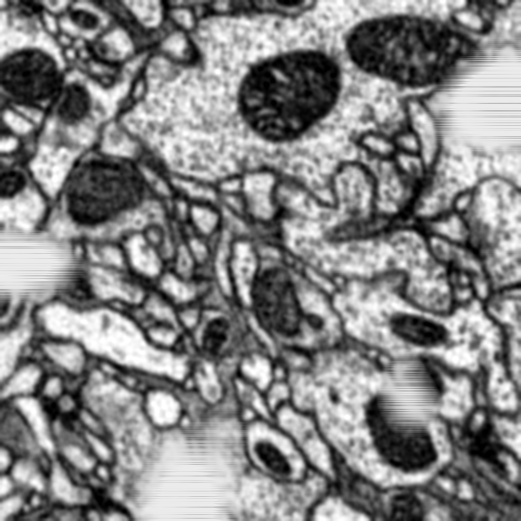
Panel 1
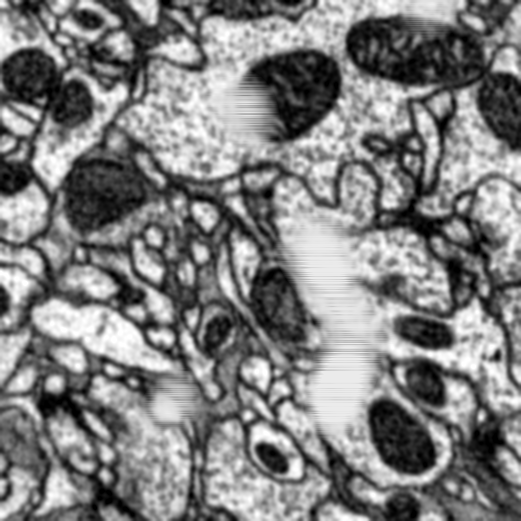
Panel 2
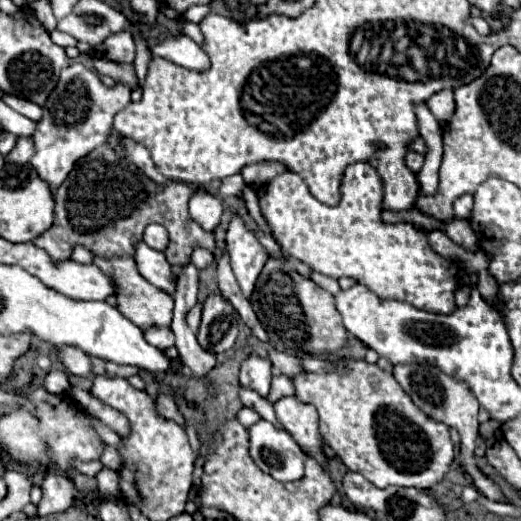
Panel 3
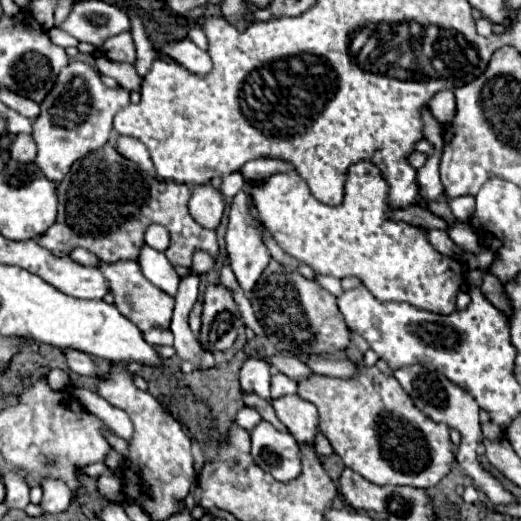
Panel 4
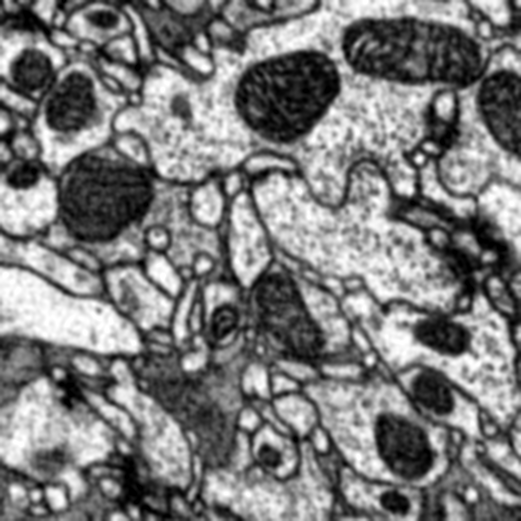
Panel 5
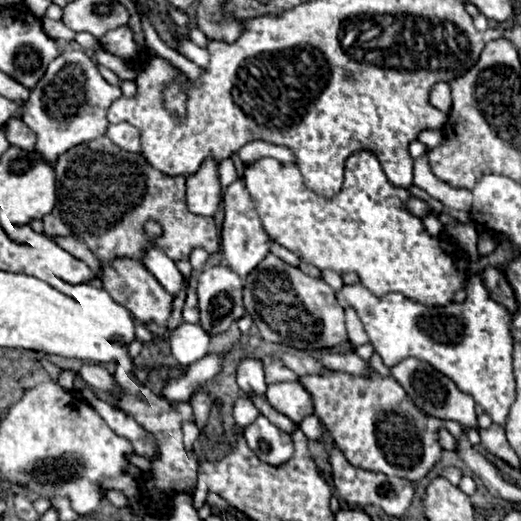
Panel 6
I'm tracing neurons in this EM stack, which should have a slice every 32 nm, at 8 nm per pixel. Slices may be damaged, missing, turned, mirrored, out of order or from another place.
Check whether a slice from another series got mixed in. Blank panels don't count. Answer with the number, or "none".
none

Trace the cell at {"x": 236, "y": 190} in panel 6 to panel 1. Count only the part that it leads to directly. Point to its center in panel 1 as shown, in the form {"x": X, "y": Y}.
{"x": 245, "y": 264}

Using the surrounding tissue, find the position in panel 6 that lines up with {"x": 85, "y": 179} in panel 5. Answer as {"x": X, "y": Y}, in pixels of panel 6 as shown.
{"x": 79, "y": 170}

